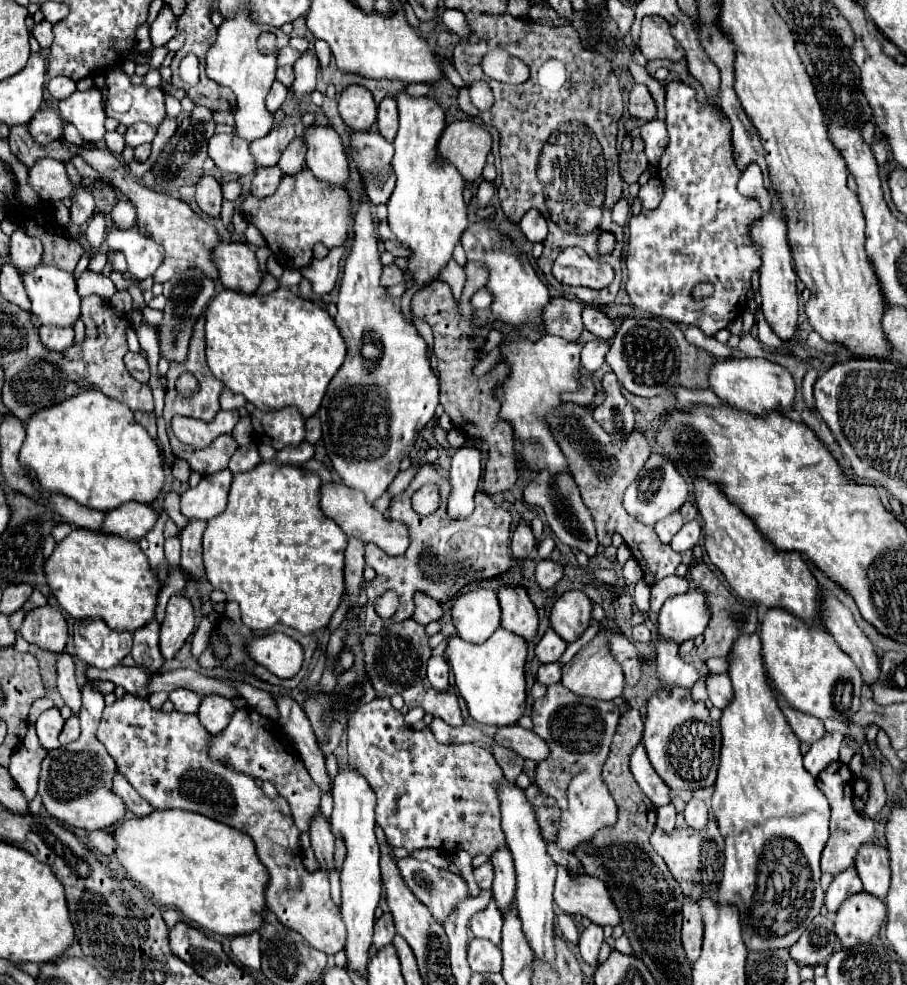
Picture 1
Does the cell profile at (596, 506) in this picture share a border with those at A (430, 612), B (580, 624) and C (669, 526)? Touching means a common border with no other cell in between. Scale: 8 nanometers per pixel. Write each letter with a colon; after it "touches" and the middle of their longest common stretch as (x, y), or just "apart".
A: apart
B: apart
C: touches (658, 537)

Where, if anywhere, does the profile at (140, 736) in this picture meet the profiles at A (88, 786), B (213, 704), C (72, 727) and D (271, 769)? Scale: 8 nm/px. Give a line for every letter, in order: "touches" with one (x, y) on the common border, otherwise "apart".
A: touches (102, 743)
B: touches (202, 724)
C: apart
D: touches (223, 764)

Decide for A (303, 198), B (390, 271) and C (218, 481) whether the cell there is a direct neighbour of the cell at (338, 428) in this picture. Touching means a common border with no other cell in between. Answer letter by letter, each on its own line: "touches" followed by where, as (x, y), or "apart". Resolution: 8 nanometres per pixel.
A: touches (352, 226)
B: touches (380, 277)
C: apart

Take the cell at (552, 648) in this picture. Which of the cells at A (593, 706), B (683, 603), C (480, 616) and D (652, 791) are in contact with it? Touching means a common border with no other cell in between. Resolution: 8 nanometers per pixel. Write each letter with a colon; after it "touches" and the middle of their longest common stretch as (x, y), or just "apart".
A: apart
B: apart
C: apart
D: apart

